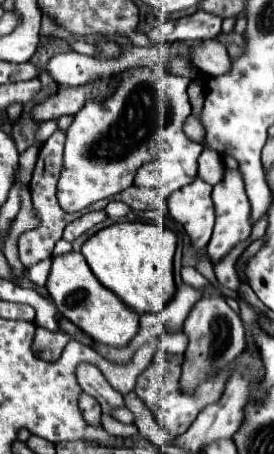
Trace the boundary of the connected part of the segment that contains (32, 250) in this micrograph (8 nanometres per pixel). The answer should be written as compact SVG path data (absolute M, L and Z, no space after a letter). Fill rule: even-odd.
M56 130L56 132L42 144L40 154L38 154L38 160L36 160L36 168L34 168L34 174L32 174L32 180L30 180L30 196L32 196L32 206L34 206L34 212L36 212L40 224L38 224L36 228L32 228L32 230L22 232L20 238L18 238L18 258L20 258L20 262L24 264L24 268L34 266L34 264L38 264L38 262L44 260L44 258L52 258L54 244L62 238L62 230L66 228L68 222L72 222L74 218L79 218L85 212L102 210L110 202L109 199L99 200L86 210L76 213L64 212L64 210L60 208L58 198L56 198L56 184L58 184L58 174L62 172L64 142L66 142L66 132L64 132L64 130Z

